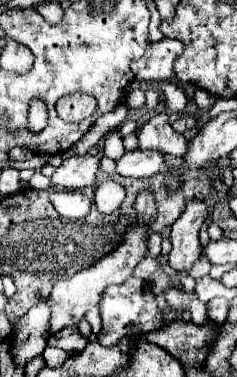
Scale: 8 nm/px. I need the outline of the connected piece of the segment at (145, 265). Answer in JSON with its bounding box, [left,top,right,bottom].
[134,259,160,279]

